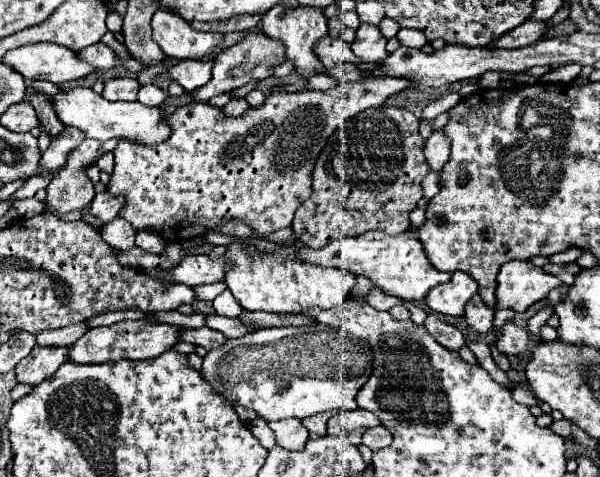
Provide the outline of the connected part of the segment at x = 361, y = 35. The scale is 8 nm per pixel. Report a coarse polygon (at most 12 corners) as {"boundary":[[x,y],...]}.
{"boundary":[[361,24],[351,48],[361,62],[383,62],[387,38]]}

